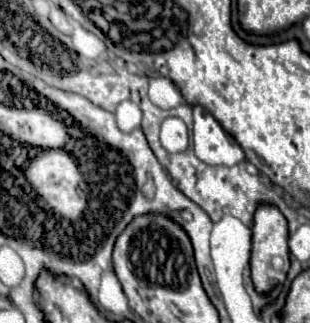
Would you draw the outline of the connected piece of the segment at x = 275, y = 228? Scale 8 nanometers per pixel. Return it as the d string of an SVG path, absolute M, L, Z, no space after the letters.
M263 204L255 210L251 278L257 292L267 292L275 282L283 282L289 272L289 224L277 206Z

